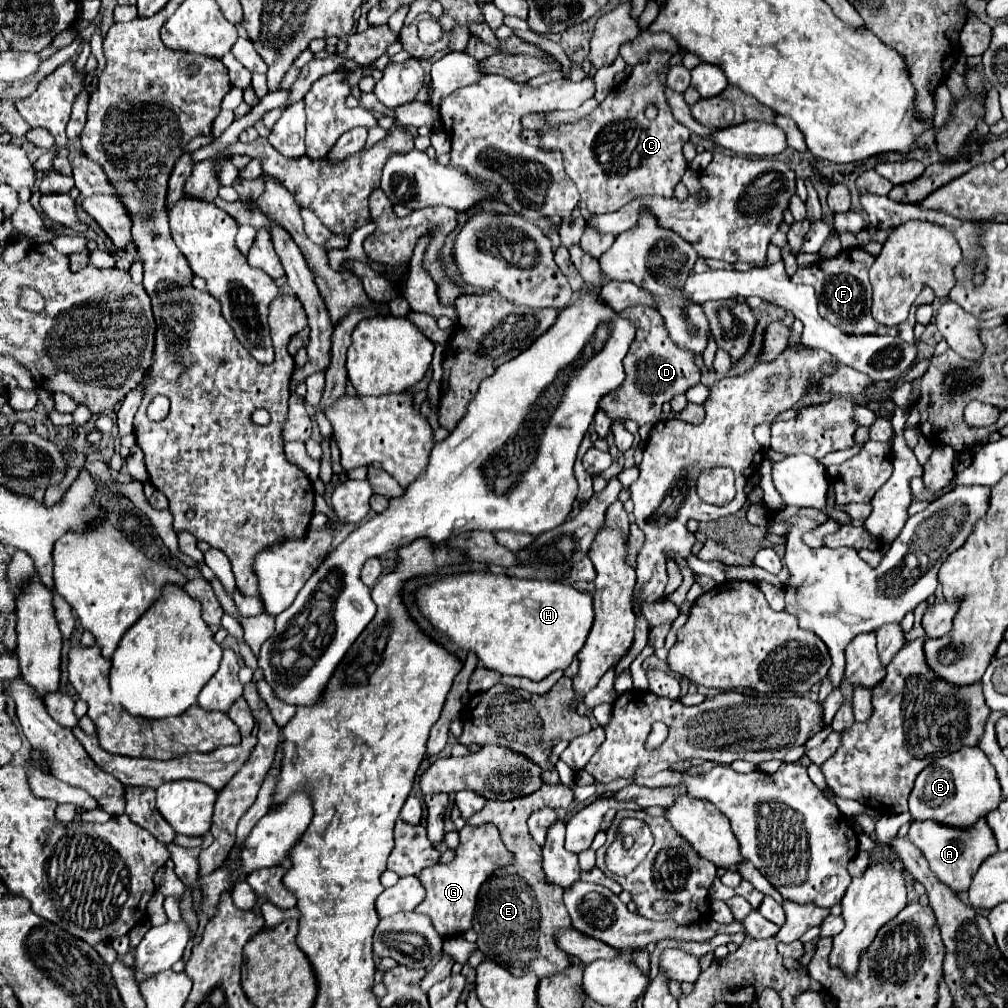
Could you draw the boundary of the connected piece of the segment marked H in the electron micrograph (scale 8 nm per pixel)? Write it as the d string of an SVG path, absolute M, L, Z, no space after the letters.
M467 571L445 579L435 579L433 583L415 589L413 601L441 637L447 637L453 645L467 653L475 653L485 669L501 675L529 677L533 681L545 679L555 669L567 669L571 659L583 647L593 623L593 597L589 593L581 593L563 583L493 575L489 571Z

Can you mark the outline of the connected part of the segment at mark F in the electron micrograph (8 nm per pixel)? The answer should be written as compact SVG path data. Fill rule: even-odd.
M861 247L855 249L847 249L841 251L837 257L831 259L819 259L817 263L813 263L807 269L799 269L791 281L793 283L807 283L813 285L815 295L819 299L819 313L823 319L827 319L829 323L833 323L835 327L839 327L845 333L875 333L875 335L899 335L905 343L915 343L915 335L913 335L913 325L915 325L915 309L921 303L933 303L935 295L931 287L923 287L923 293L919 293L919 299L913 303L911 315L909 319L901 325L901 327L875 327L871 313L871 283L869 283L869 267L873 263L873 255L867 253Z

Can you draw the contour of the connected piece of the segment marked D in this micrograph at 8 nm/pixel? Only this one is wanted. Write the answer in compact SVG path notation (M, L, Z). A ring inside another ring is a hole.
M627 307L625 311L619 313L623 319L629 319L635 325L635 339L631 343L629 355L625 357L625 383L621 387L617 387L617 391L611 391L609 395L605 395L605 399L601 399L599 407L611 417L611 419L633 419L637 425L645 425L645 423L657 423L661 419L661 407L663 403L671 401L675 395L685 393L689 387L697 385L701 379L701 371L695 363L695 355L693 351L685 351L681 347L677 347L671 339L669 333L665 331L665 323L659 315L657 309L653 307Z

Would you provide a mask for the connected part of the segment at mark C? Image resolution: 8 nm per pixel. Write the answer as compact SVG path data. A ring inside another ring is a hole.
M653 51L651 55L649 55L649 59L647 61L643 61L643 63L639 63L639 65L635 65L633 67L633 73L629 75L629 79L621 85L621 87L615 87L611 93L609 93L609 97L597 107L597 109L593 109L585 119L581 119L579 123L567 123L567 125L557 125L557 127L545 127L545 129L541 129L539 133L541 133L541 149L547 149L547 151L561 151L561 155L563 155L563 165L565 165L565 171L567 171L567 175L575 181L575 185L577 185L577 189L579 189L579 195L581 195L581 201L585 203L585 207L589 209L589 213L611 213L611 211L617 211L619 207L623 207L625 203L629 203L629 199L635 199L635 197L641 197L641 195L661 195L661 197L673 197L673 189L675 189L675 185L681 181L681 175L683 175L683 171L687 169L687 163L685 163L685 159L683 159L683 145L689 141L689 129L687 127L683 127L681 123L677 123L675 121L675 117L671 115L671 109L669 109L669 105L665 103L665 95L663 95L663 87L665 87L665 73L667 73L667 61L669 61L669 53L657 53L657 51ZM649 103L655 103L657 107L659 107L659 113L657 113L657 117L651 121L651 119L647 119L645 117L645 107L649 105Z

